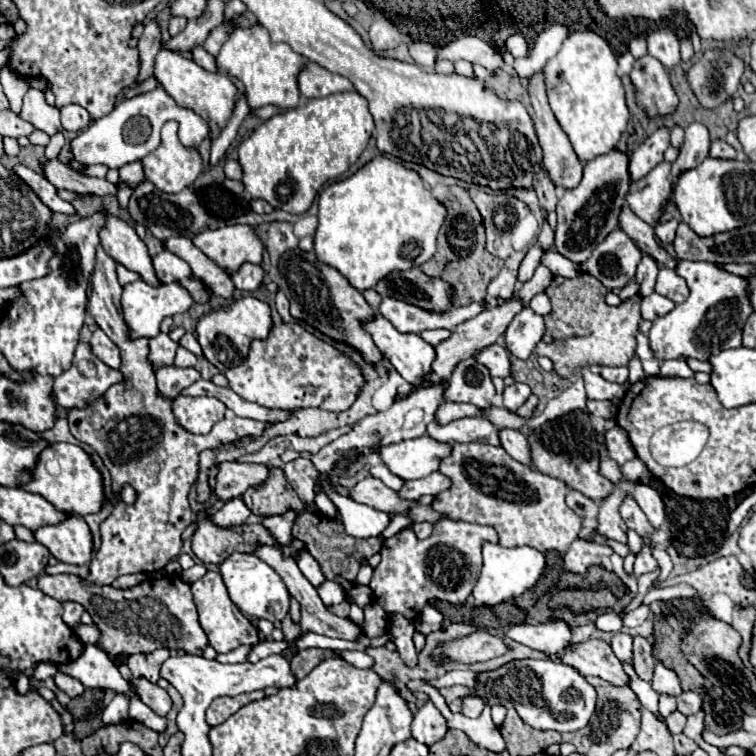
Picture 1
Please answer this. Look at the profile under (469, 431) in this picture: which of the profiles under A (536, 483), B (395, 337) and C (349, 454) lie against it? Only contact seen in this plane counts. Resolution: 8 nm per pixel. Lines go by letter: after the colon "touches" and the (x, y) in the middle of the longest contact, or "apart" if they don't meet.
A: touches (476, 441)
B: apart
C: touches (427, 424)

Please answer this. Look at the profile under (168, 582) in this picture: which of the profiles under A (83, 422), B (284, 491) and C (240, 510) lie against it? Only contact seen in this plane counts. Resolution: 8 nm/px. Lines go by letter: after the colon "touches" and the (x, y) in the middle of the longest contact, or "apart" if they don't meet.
A: touches (94, 584)
B: apart
C: apart

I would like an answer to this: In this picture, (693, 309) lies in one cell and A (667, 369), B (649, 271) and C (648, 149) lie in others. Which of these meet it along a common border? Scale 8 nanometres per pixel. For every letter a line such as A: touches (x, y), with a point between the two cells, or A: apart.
A: touches (673, 358)
B: apart
C: apart

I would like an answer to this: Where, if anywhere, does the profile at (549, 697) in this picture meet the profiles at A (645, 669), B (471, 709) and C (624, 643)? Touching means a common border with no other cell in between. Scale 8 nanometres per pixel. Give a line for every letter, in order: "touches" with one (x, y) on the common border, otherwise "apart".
A: apart
B: touches (478, 696)
C: apart

